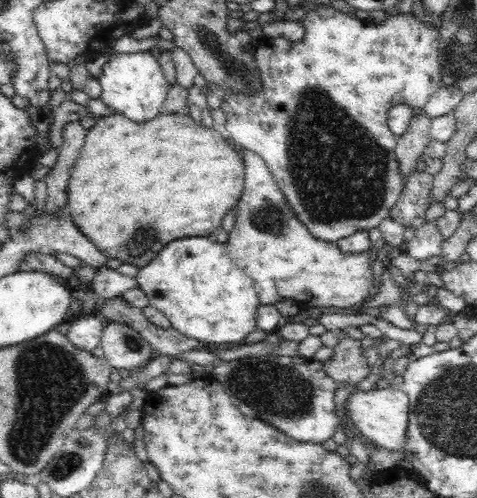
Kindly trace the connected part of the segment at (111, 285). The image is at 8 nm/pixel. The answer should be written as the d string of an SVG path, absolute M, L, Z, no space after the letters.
M99 267L96 278L92 281L92 289L96 291L95 299L112 299L122 296L126 290L138 288L136 277L126 276L111 267Z

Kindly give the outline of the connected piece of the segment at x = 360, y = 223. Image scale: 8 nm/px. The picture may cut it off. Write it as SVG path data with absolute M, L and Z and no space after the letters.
M328 4L306 8L304 16L298 20L304 27L304 36L300 41L289 41L284 37L273 39L258 39L258 47L253 54L254 63L258 67L258 76L262 80L262 89L258 92L234 92L233 90L221 90L220 108L223 110L226 122L224 122L225 133L230 136L238 146L252 151L266 163L270 169L273 179L278 188L284 193L287 203L297 214L298 220L309 228L310 234L318 240L329 240L337 242L344 236L358 230L366 230L378 227L379 224L390 216L392 207L397 198L402 194L406 184L406 176L401 175L401 167L395 152L397 139L387 125L388 111L396 105L410 105L411 107L423 107L432 96L436 88L443 86L443 74L441 73L441 50L440 33L438 28L432 28L425 22L421 22L412 13L397 13L387 15L380 22L364 20L352 16L349 12L343 13Z

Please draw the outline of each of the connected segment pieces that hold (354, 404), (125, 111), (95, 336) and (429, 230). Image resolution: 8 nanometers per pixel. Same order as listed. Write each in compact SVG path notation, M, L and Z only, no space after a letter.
M392 386L390 388L386 388L386 390L371 390L369 392L358 392L358 394L349 394L349 392L344 392L348 396L348 400L346 398L346 406L348 406L348 412L350 412L350 420L356 424L356 428L362 432L366 438L370 438L378 447L386 448L392 452L405 452L405 440L407 439L407 430L408 430L408 421L409 421L409 397L402 391L399 387Z
M134 52L132 54L115 53L100 69L99 77L102 92L100 98L114 113L121 113L126 118L143 123L152 120L161 113L167 97L170 83L164 77L157 52Z
M97 314L71 315L70 329L65 336L82 350L93 351L101 340L104 320Z
M426 221L415 230L415 235L406 244L406 255L418 262L428 261L442 255L444 238L434 221Z

